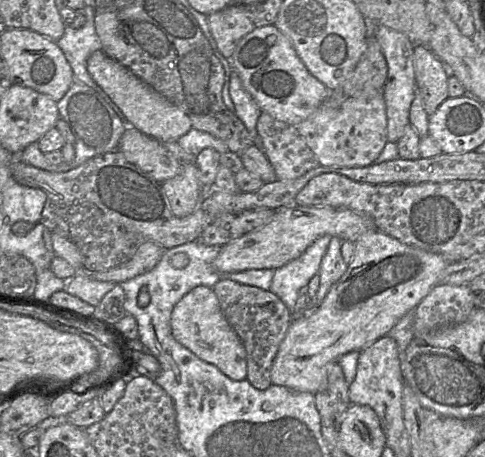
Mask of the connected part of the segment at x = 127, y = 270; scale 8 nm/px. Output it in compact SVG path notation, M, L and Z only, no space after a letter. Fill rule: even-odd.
M147 241L137 249L130 261L108 270L90 274L98 281L120 284L152 270L161 260L165 250L158 244Z

